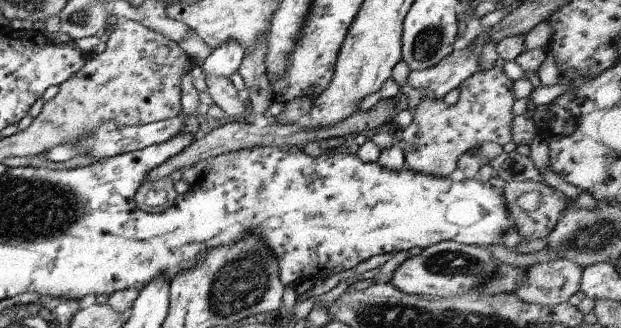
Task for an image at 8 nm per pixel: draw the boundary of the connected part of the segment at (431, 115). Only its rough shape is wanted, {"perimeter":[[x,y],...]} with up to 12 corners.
{"perimeter":[[473,73],[446,105],[395,130],[410,172],[447,177],[483,142],[511,141],[512,82]]}

